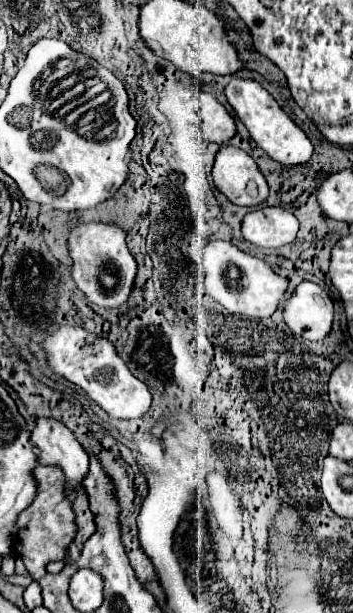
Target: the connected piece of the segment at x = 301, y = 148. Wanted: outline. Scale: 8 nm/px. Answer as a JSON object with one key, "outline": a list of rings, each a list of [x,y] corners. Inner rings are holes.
{"outline":[[[234,76],[226,86],[226,98],[228,104],[234,108],[236,116],[242,120],[242,124],[248,128],[252,140],[276,162],[284,166],[296,166],[304,164],[312,156],[312,142],[306,138],[306,134],[292,122],[292,118],[278,106],[278,102],[262,88],[258,80],[250,78],[238,78]]]}

